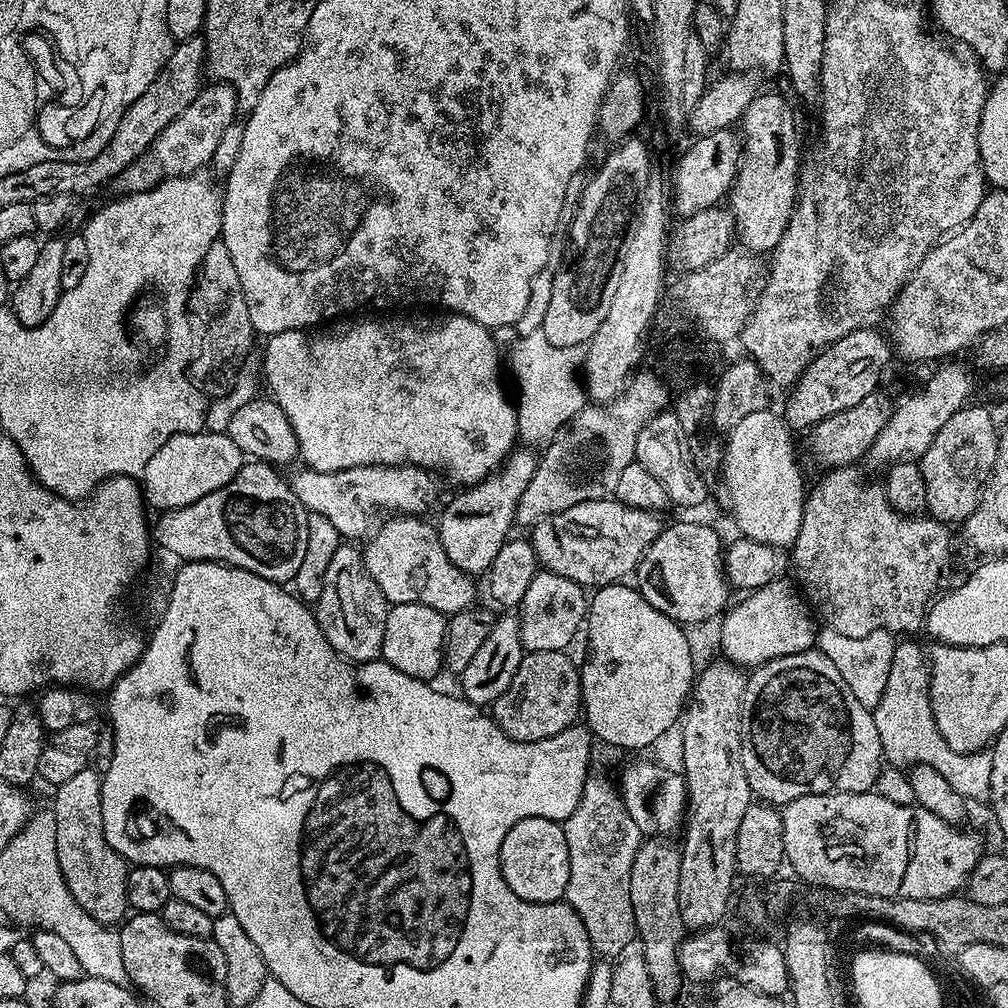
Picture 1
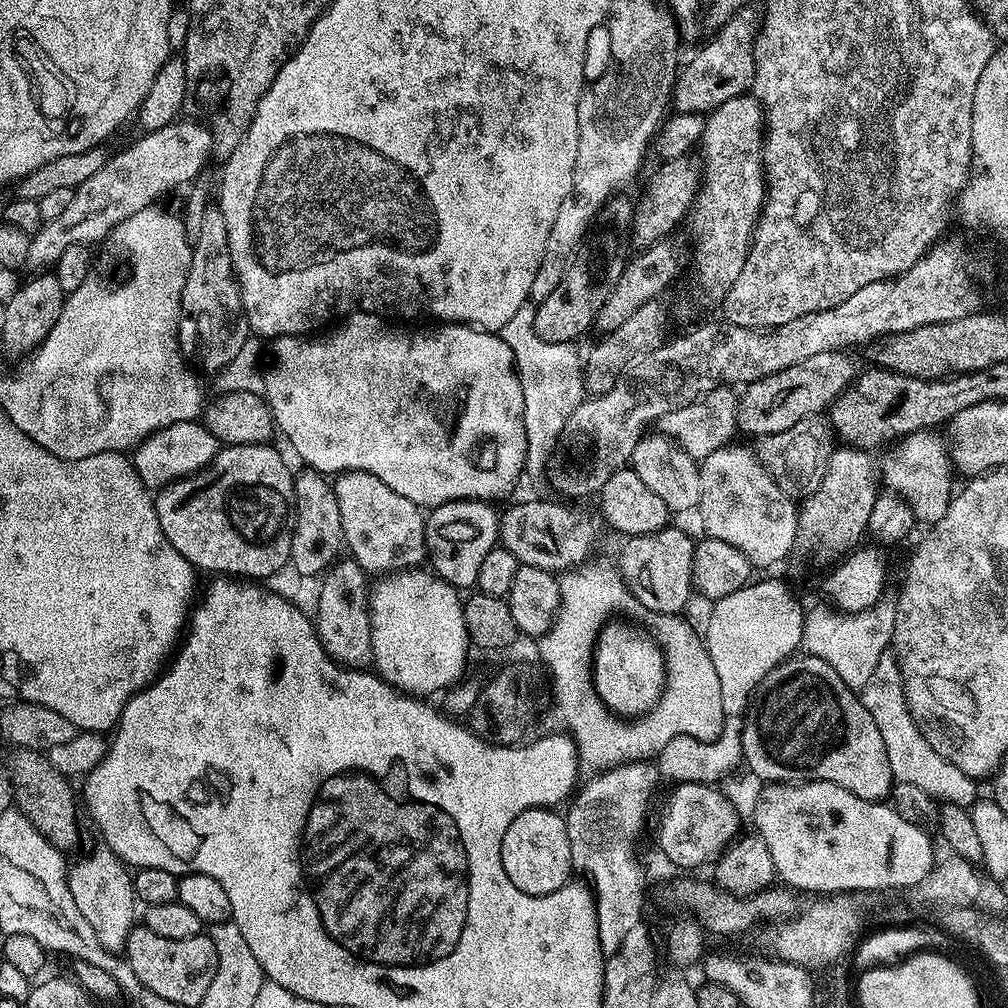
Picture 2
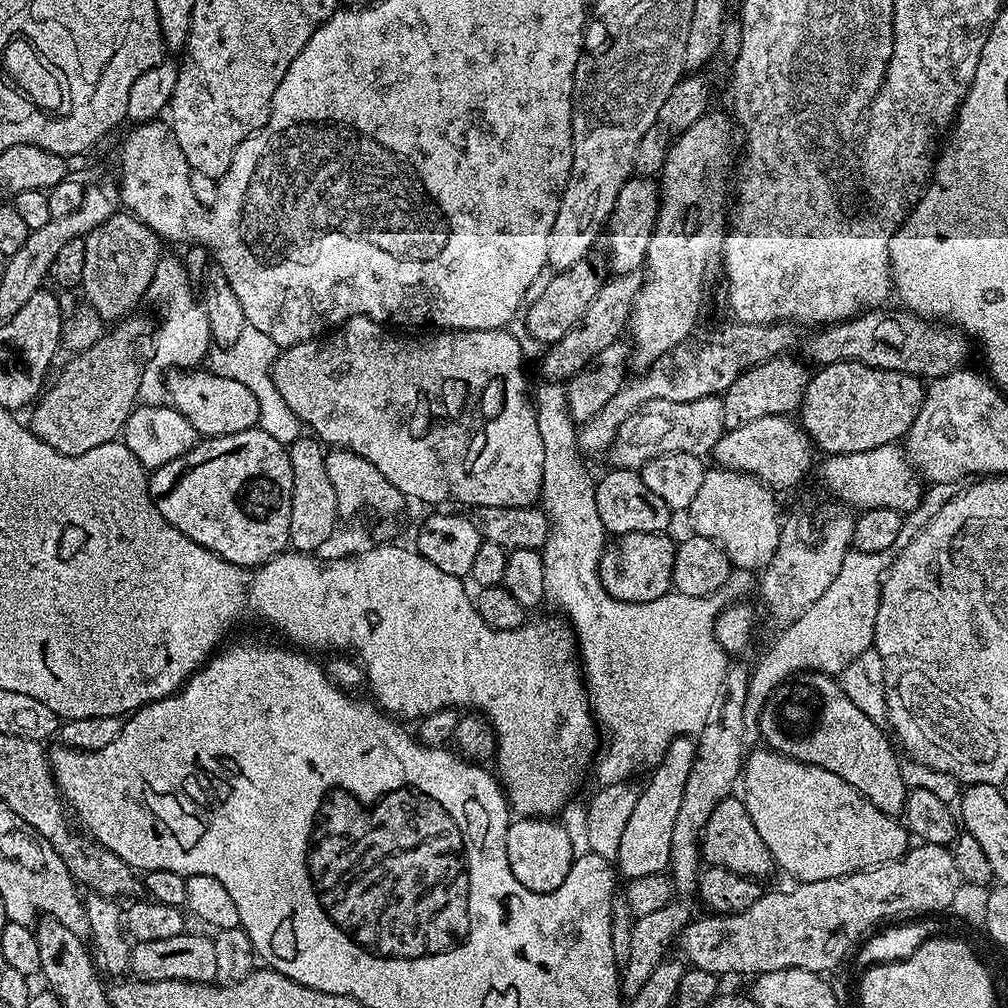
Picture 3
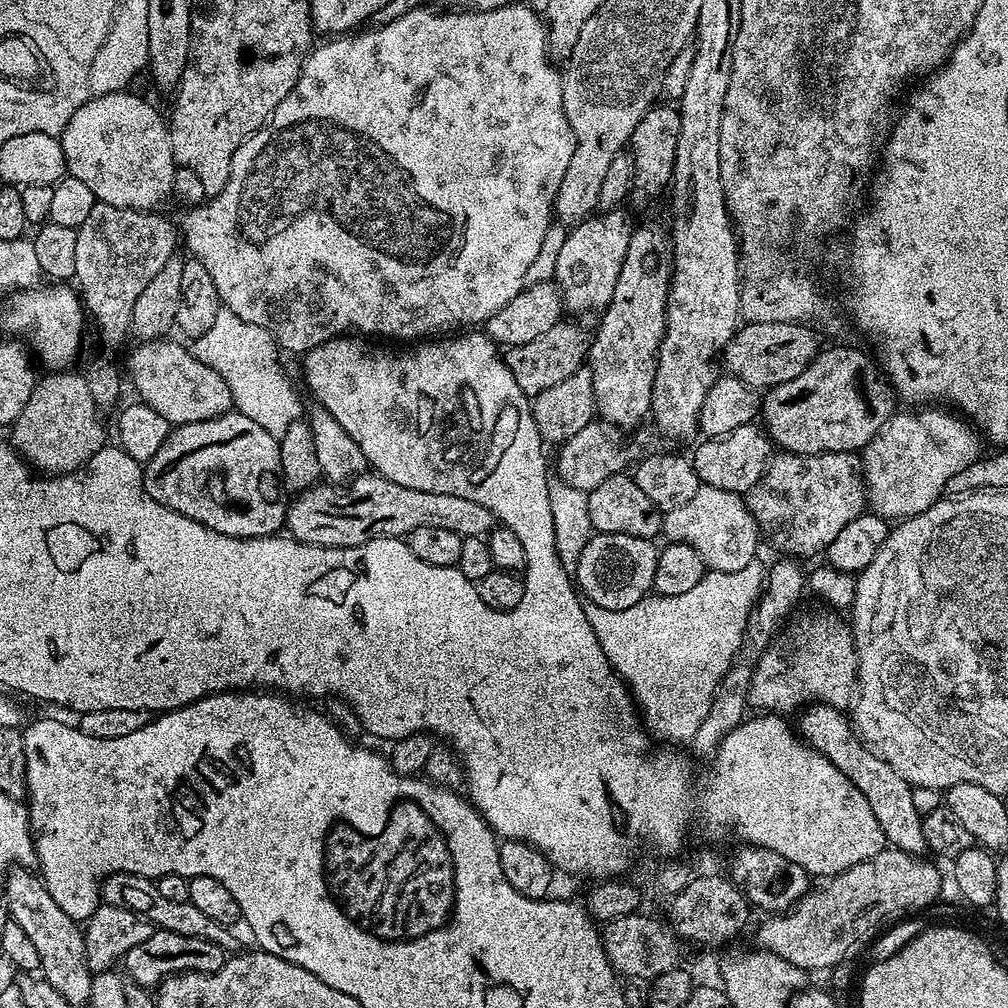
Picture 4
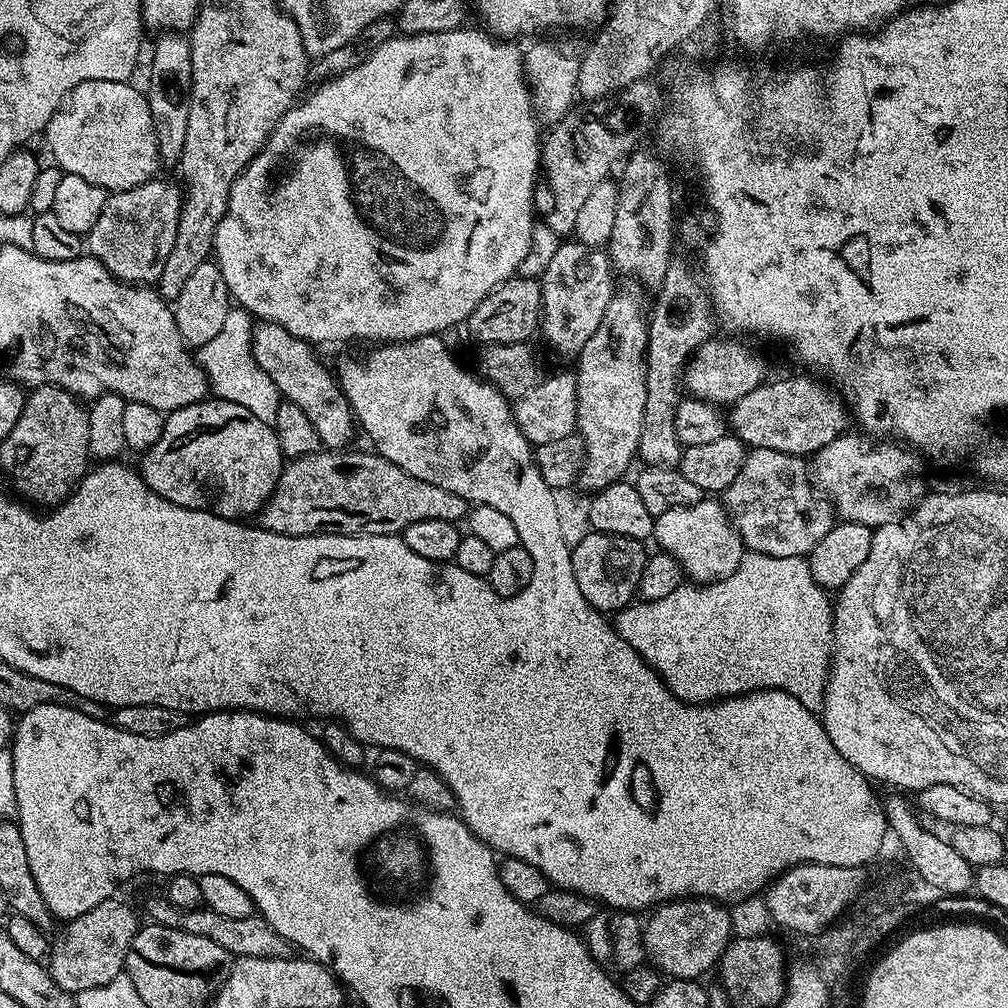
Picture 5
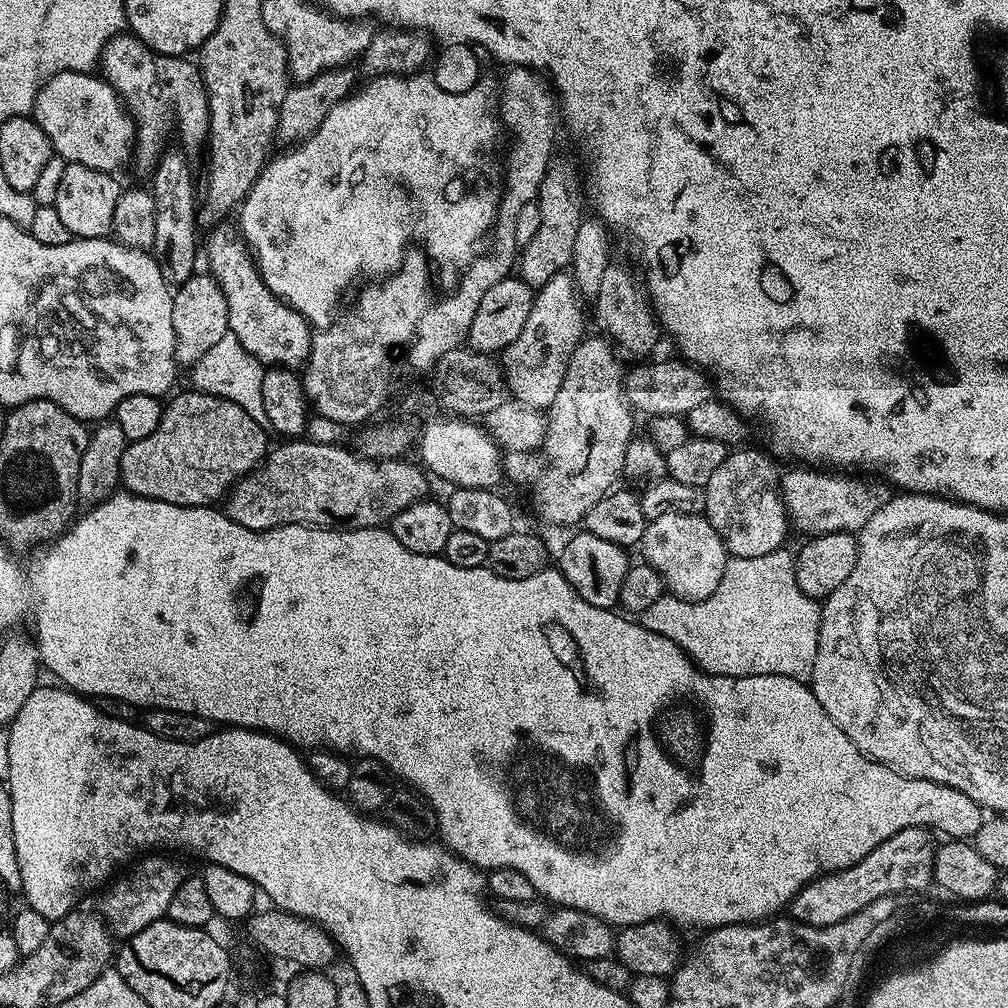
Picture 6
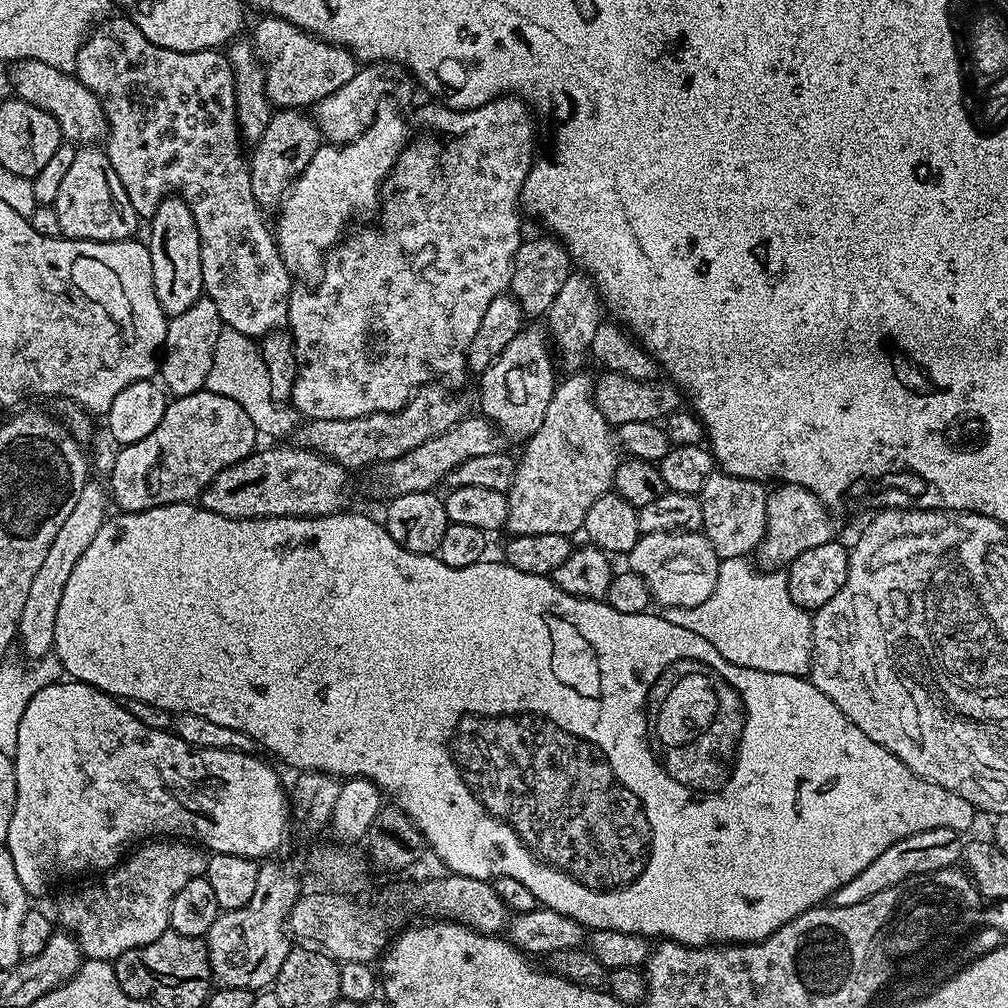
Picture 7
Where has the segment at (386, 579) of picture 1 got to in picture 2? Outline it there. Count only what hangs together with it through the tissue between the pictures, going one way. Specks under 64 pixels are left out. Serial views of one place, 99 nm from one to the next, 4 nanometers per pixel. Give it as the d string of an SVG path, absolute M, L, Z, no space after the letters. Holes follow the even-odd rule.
M341 472L335 477L334 487L338 514L342 514L343 543L347 551L348 548L352 551L351 559L358 561L365 573L392 574L425 563L426 516L421 505L410 502L407 494L396 492L382 478L374 478L369 472Z

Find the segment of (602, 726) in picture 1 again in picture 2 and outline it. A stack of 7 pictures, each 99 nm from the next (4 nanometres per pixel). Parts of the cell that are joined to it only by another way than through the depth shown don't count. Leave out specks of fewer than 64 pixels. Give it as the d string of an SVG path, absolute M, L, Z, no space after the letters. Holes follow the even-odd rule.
M618 620L607 621L596 638L593 652L593 680L600 700L615 715L636 718L651 711L667 680L663 649L636 627Z

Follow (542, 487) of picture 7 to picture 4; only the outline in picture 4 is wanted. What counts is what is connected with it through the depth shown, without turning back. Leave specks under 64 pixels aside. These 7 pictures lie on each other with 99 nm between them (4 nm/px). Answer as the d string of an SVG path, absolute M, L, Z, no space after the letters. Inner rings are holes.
M644 224L633 227L626 258L622 258L622 271L614 286L614 294L608 307L599 317L600 325L591 337L588 346L586 368L592 374L593 392L599 419L621 430L629 430L640 419L649 415L656 373L656 355L664 337L664 311L668 308L668 288L672 284L672 258L670 236L660 224Z

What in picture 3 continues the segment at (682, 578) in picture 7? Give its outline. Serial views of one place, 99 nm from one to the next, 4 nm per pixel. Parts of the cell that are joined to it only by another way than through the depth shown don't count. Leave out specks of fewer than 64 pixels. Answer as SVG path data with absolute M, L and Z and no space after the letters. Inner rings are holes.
M719 466L709 467L705 471L702 486L694 497L694 502L690 502L686 509L686 516L692 519L691 531L697 536L705 536L719 544L721 550L728 555L733 569L763 569L780 544L782 531L782 515L780 516L780 508L776 505L772 492L773 489L769 485L760 483L755 476L748 476L745 472L731 472L728 468Z

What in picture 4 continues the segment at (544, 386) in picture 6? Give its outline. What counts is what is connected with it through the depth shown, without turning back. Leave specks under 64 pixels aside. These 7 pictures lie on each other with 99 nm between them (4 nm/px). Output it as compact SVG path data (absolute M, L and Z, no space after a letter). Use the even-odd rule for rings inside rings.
M604 210L599 214L593 214L583 220L580 221L579 224L575 225L571 229L572 232L563 237L561 242L561 250L558 253L558 260L556 266L556 273L554 277L554 283L557 288L560 290L560 296L564 299L564 312L568 314L576 314L572 312L596 312L599 313L601 310L608 307L608 303L610 302L610 298L614 294L614 286L618 282L618 274L622 271L622 258L626 258L626 250L630 246L630 238L632 237L632 229L634 227L633 221L628 221L628 216L624 213L624 210Z

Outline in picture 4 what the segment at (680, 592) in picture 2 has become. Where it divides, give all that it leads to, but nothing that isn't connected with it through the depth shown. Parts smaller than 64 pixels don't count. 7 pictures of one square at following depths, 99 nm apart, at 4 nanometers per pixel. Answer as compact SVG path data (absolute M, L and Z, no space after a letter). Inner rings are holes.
M596 532L582 546L582 550L576 558L574 569L574 583L578 589L579 595L587 603L597 604L606 610L626 610L638 602L642 602L652 592L652 583L654 582L654 570L658 570L658 558L660 557L660 548L652 540L646 538L634 538L630 534L606 534L605 532Z

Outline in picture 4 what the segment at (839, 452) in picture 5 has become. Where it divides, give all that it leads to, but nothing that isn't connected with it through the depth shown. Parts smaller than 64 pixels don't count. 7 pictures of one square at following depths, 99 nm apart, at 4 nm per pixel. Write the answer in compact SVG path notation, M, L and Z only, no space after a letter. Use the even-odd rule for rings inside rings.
M944 406L904 411L908 412L897 411L892 415L862 449L862 479L867 507L889 522L922 514L922 510L945 495L954 474L966 470L970 462L982 456L980 433L955 411Z

